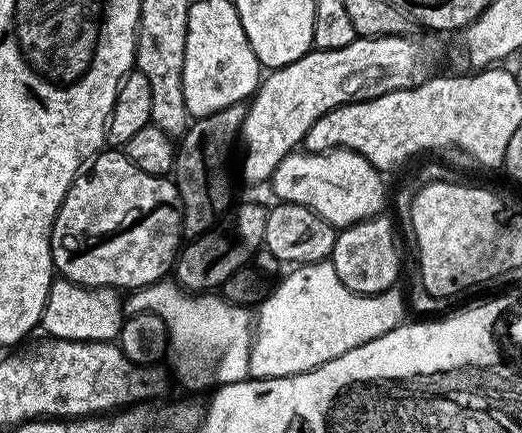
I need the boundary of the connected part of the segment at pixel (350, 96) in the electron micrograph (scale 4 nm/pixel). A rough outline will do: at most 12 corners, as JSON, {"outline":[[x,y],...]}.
{"outline":[[441,36],[359,37],[269,70],[242,177],[269,182],[328,111],[420,87]]}

